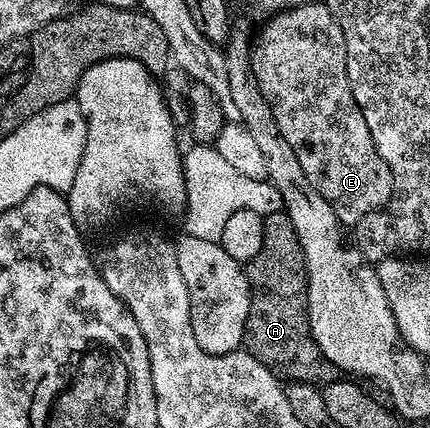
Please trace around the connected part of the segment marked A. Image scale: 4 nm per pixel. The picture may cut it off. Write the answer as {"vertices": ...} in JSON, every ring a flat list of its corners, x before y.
{"vertices":[[283,211,265,217,263,247,259,247,259,255,247,263,247,276,249,314,245,324,244,348,282,382,324,386,327,362,318,354,317,344,309,329,305,250,295,235,291,219]]}

